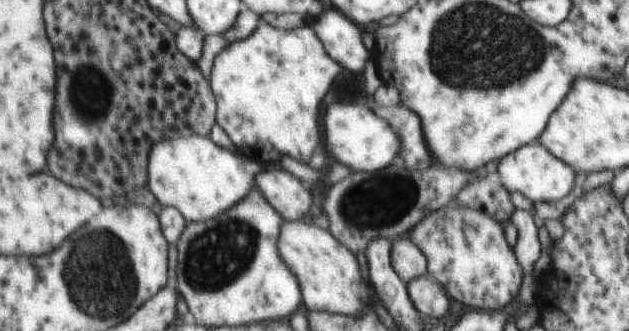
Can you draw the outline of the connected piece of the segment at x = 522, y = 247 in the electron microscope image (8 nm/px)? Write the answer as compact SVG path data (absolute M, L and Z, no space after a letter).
M515 208L511 219L518 231L517 241L513 245L514 254L517 263L523 265L523 269L526 270L533 269L533 264L539 259L541 248L538 240L540 228L530 213L531 211Z

